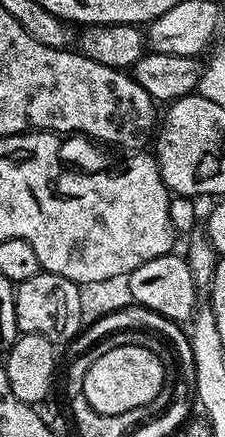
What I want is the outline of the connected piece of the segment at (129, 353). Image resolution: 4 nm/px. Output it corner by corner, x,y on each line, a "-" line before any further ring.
125,346
114,348
106,352
102,357
91,365
84,377
83,388
80,397
95,412
103,412
107,416
115,416
119,412
130,412
131,408
139,408
155,400
160,390
167,383
167,366
160,362
154,352
148,350
147,346

